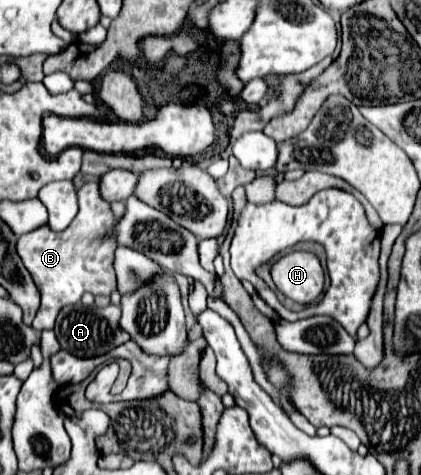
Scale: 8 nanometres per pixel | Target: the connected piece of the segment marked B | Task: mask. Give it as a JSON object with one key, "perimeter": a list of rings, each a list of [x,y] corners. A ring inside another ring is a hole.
{"perimeter":[[[97,180],[85,182],[77,194],[79,214],[63,232],[53,232],[49,226],[41,226],[17,240],[17,254],[41,294],[41,306],[33,320],[35,330],[53,328],[59,310],[67,304],[77,304],[85,292],[91,292],[93,296],[109,296],[115,288],[113,254],[117,250],[117,240],[113,238],[113,230],[117,226],[117,216],[111,212],[111,204],[101,198]]]}

